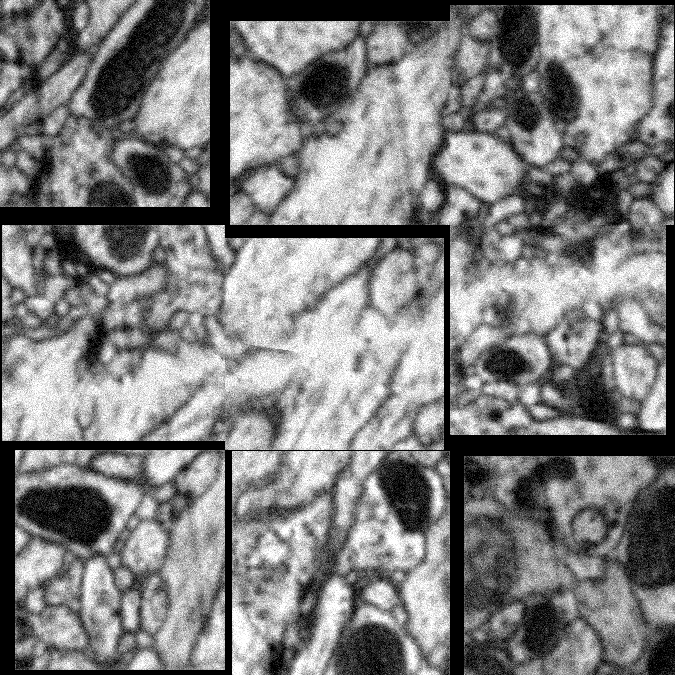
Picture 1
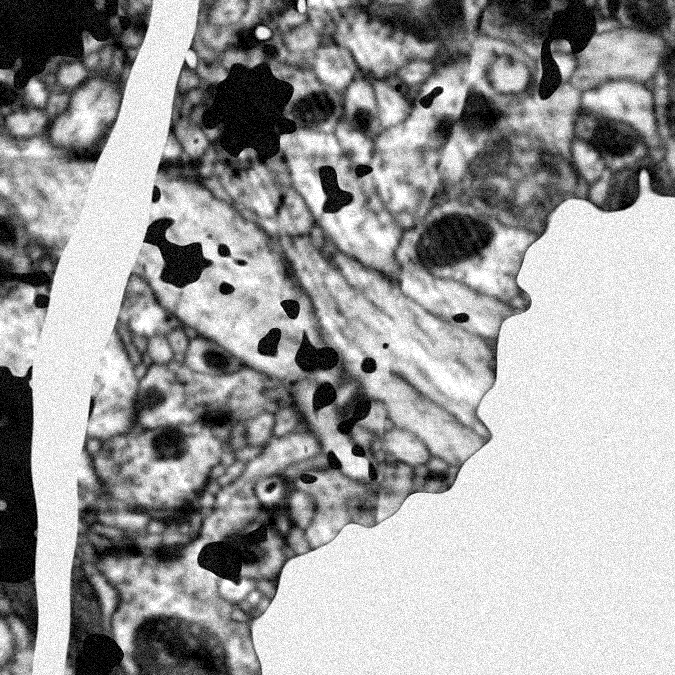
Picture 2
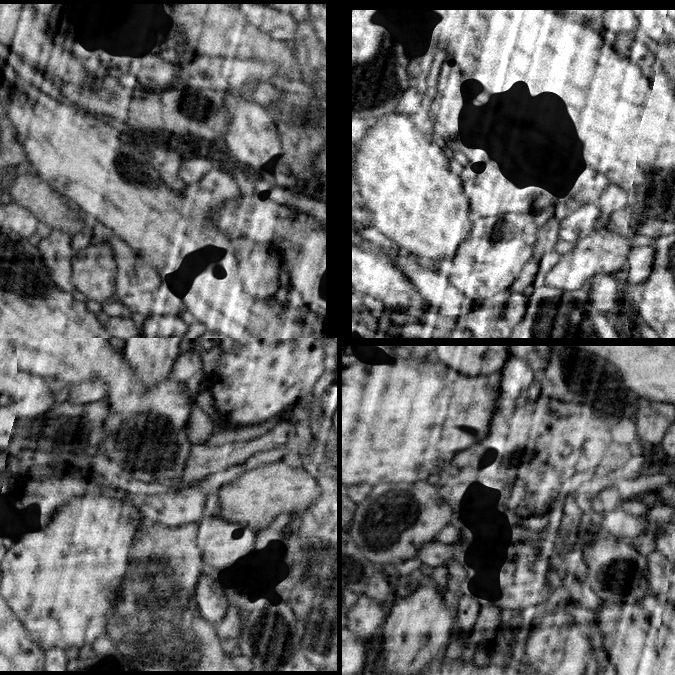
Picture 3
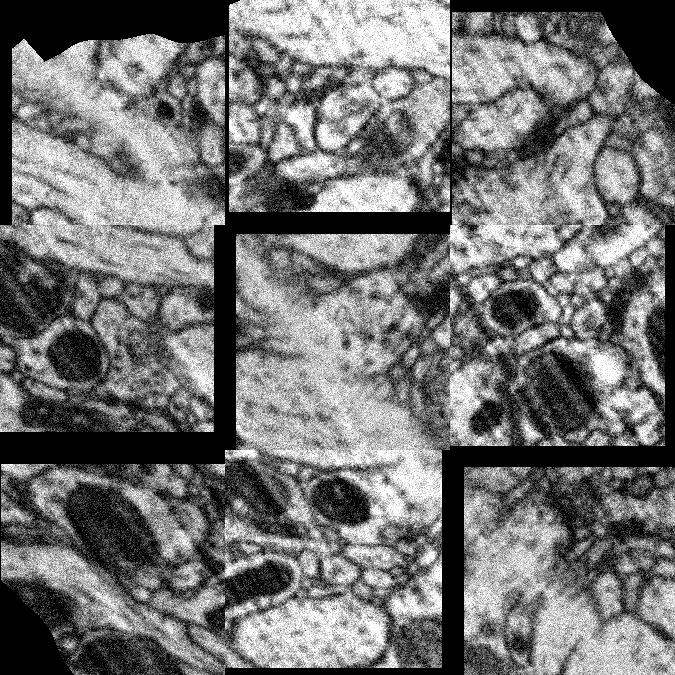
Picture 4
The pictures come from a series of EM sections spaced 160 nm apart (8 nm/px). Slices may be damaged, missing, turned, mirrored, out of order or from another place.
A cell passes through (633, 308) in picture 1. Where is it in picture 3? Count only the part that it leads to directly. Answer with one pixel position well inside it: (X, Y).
(654, 419)

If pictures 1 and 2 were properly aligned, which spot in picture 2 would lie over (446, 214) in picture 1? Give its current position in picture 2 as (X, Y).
(181, 135)

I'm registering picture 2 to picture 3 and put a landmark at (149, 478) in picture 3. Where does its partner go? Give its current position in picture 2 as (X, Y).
(532, 30)

